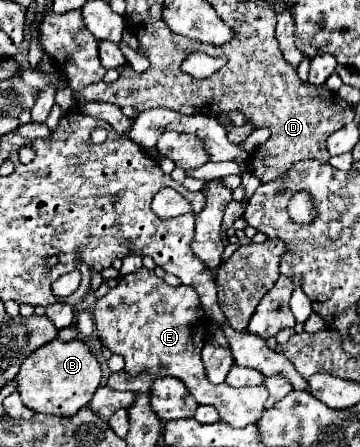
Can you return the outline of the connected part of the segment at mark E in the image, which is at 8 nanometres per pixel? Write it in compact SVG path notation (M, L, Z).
M141 267L121 277L119 285L97 301L93 321L101 343L125 359L125 371L129 375L147 371L151 377L177 377L199 405L213 405L221 421L233 427L247 427L259 421L259 413L269 397L265 385L235 389L229 385L213 385L205 375L201 349L209 335L209 319L195 289L185 285L169 287L153 271Z

